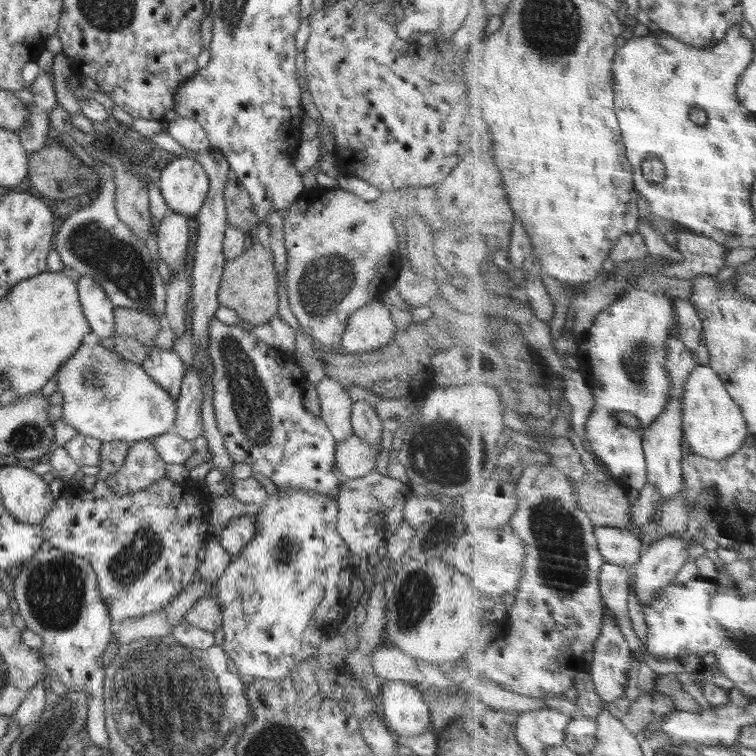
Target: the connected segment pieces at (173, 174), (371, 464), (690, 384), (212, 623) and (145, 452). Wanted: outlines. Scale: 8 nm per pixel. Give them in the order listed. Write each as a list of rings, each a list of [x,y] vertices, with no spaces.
[[[178,156],[156,175],[169,211],[196,217],[209,191],[203,166],[191,156]]]
[[[352,433],[344,442],[337,443],[335,468],[341,479],[355,479],[366,476],[376,468],[376,457],[381,448],[364,442]]]
[[[708,364],[696,368],[687,380],[683,413],[686,437],[692,452],[714,460],[734,456],[752,434],[743,408],[735,401],[719,373]]]
[[[213,593],[198,599],[192,608],[187,610],[184,619],[202,630],[214,633],[221,628],[222,609]]]
[[[153,439],[132,443],[122,466],[107,477],[108,486],[124,496],[126,492],[144,490],[165,476],[166,463],[160,458]]]

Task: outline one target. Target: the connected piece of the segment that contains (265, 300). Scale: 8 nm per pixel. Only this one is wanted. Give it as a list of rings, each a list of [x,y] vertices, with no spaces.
[[[252,240],[242,255],[226,262],[217,293],[217,302],[231,308],[240,319],[252,325],[266,324],[277,315],[279,303],[277,275],[270,248]]]

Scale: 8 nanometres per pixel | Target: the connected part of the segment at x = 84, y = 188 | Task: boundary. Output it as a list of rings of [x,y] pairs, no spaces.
[[[46,144],[44,148],[29,153],[28,174],[34,193],[39,196],[48,196],[53,200],[76,198],[80,194],[90,194],[100,184],[100,176],[94,168],[90,168],[84,161],[75,156],[70,149],[58,145]]]

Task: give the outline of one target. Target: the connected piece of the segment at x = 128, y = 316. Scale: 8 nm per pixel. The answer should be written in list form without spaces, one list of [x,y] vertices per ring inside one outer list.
[[[114,307],[115,334],[127,334],[143,345],[153,344],[160,332],[161,321],[149,312],[135,308]]]

